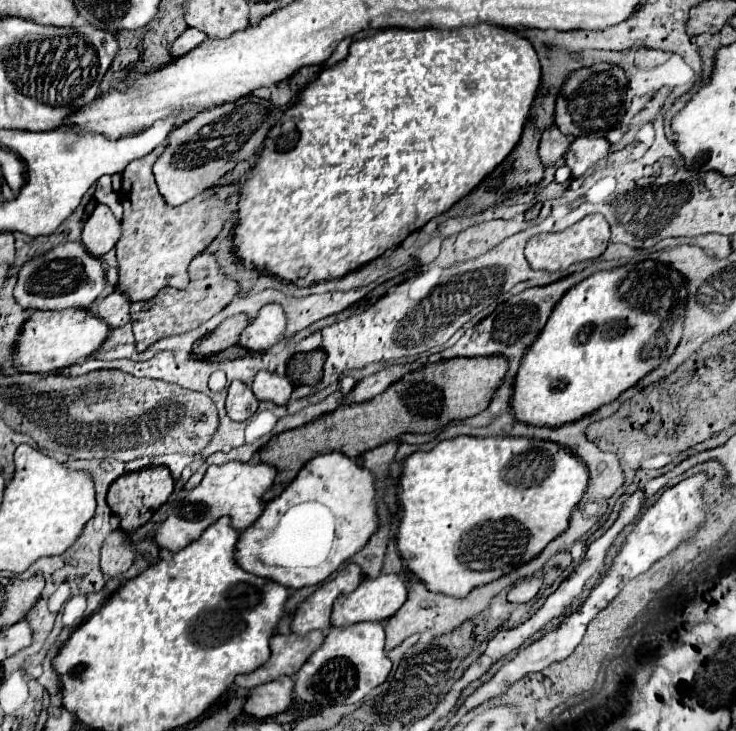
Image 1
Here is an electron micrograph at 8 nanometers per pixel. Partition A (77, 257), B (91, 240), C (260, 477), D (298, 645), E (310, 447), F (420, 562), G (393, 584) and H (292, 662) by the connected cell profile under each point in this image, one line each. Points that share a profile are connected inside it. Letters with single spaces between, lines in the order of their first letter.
A
B
C
D H
E
F
G

